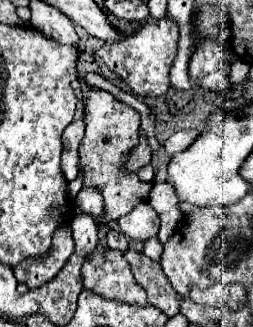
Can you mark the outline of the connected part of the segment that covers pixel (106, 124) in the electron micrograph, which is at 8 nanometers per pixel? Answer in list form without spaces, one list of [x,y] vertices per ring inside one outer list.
[[[92,90],[84,106],[84,118],[86,118],[86,136],[80,144],[80,166],[84,168],[84,184],[102,190],[106,214],[100,222],[112,222],[128,214],[140,202],[148,200],[150,190],[154,186],[152,182],[148,184],[140,182],[136,174],[120,170],[128,150],[132,150],[138,140],[140,114],[134,108],[118,102],[112,94],[104,90]]]

